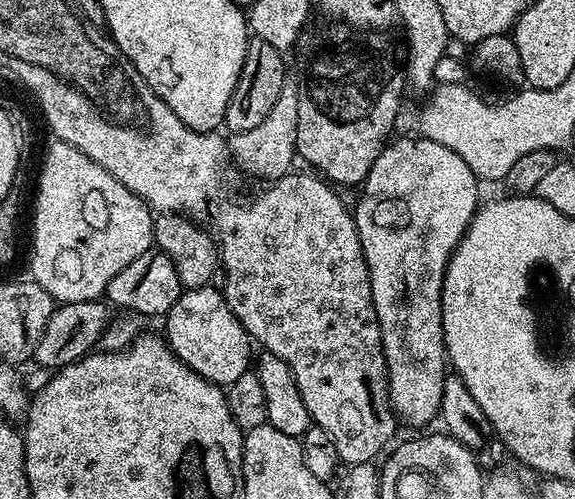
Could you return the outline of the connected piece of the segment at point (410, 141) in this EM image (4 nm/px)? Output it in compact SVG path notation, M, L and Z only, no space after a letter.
M419 136L396 138L387 143L373 163L368 178L362 183L362 194L354 205L354 224L372 282L376 318L380 322L390 407L401 423L403 420L414 428L428 423L433 416L435 419L442 411L444 382L448 375L442 325L442 287L450 256L479 207L478 187L477 176L455 151Z

